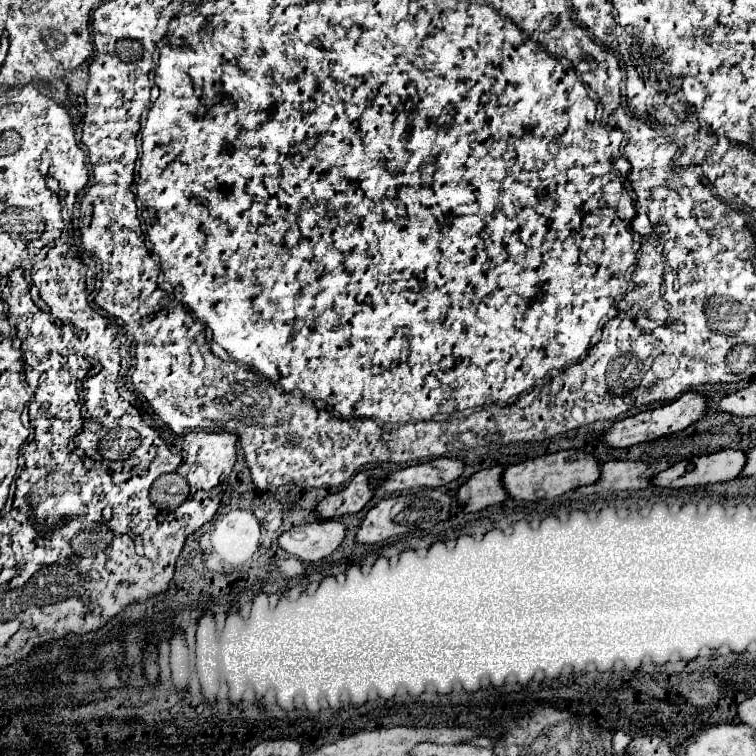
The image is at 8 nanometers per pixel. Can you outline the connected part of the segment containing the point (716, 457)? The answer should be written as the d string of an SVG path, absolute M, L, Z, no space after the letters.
M719 450L715 454L695 456L673 464L671 468L657 474L653 484L661 488L683 488L727 482L741 474L745 462L747 456L741 450Z

